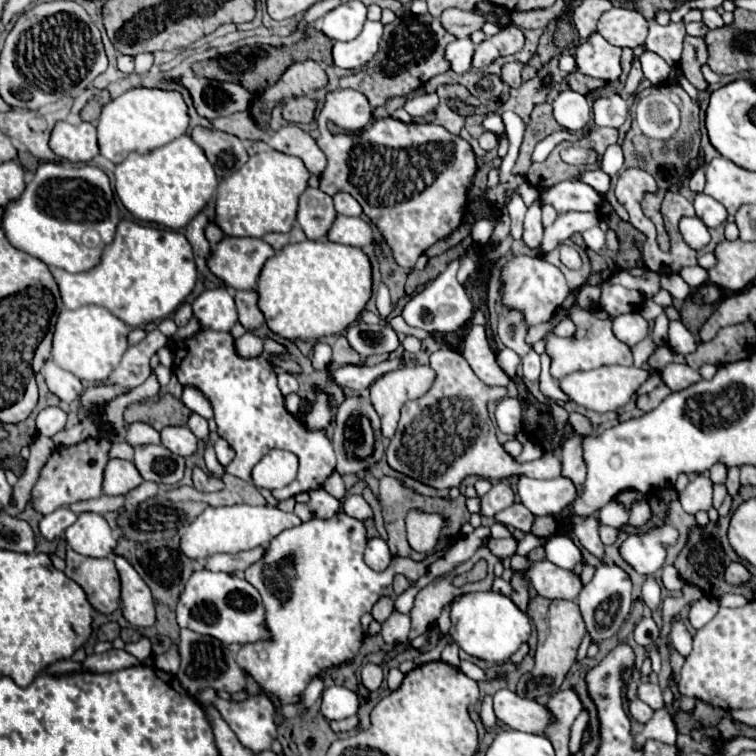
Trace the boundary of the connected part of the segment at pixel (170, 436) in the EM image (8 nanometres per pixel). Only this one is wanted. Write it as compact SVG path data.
M167 426L161 430L163 446L167 446L173 454L179 454L183 458L197 452L199 440L187 426Z

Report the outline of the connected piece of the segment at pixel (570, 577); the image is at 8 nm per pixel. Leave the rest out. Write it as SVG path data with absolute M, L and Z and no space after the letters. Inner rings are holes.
M517 553L513 554L510 559L511 569L529 578L533 588L549 600L553 598L575 600L583 588L581 578L574 575L573 570L559 568L546 559L531 562L526 556L520 556Z

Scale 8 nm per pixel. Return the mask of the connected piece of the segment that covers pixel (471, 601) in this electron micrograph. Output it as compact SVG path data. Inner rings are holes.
M471 592L463 594L451 608L451 638L467 654L499 664L511 658L517 648L527 642L531 634L531 622L511 598L497 592Z

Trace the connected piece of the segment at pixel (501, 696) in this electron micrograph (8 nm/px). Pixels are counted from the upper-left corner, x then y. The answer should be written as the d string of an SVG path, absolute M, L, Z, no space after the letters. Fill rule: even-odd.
M501 688L495 692L493 696L493 710L497 714L499 720L503 720L509 728L513 730L523 730L523 732L533 732L533 734L541 734L545 730L545 726L551 722L551 714L545 706L539 706L539 714L537 714L537 724L535 718L531 714L531 702L519 698L517 694L513 694L507 688Z

